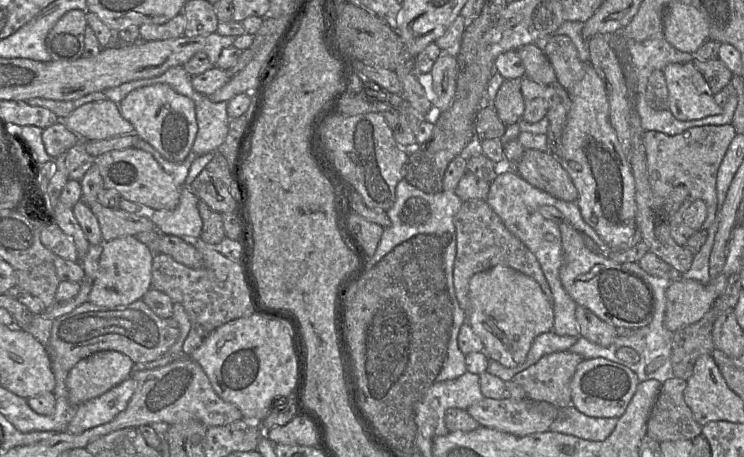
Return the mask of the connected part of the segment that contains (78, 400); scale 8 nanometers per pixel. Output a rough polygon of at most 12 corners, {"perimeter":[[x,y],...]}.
{"perimeter":[[97,352],[68,373],[69,403],[80,406],[122,383],[134,363]]}

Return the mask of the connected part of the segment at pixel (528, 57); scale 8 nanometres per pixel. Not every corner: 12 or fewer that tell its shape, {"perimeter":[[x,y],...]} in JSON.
{"perimeter":[[535,44],[517,50],[525,76],[541,85],[557,81],[544,50]]}

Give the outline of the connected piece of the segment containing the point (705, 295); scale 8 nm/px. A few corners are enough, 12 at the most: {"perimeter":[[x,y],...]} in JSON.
{"perimeter":[[724,273],[706,285],[682,277],[666,290],[664,326],[699,321],[723,294]]}

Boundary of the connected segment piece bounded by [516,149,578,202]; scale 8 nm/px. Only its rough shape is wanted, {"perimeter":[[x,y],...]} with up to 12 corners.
{"perimeter":[[525,149],[516,172],[556,198],[577,188],[549,151]]}

